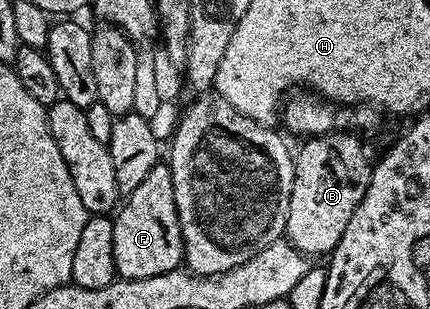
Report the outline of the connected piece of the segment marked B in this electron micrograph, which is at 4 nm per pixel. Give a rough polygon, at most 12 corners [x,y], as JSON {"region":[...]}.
{"region":[[354,131],[303,140],[284,237],[333,253],[375,162]]}

